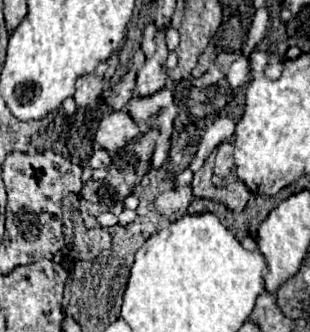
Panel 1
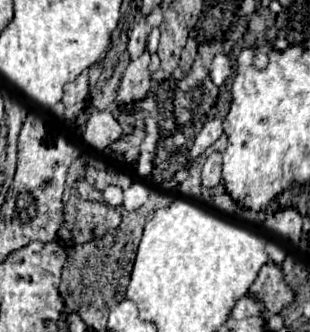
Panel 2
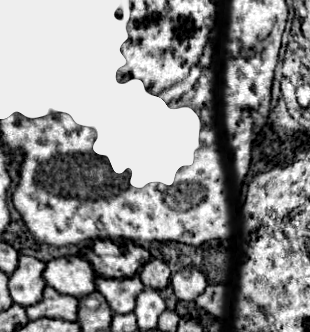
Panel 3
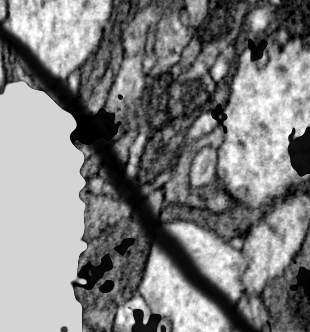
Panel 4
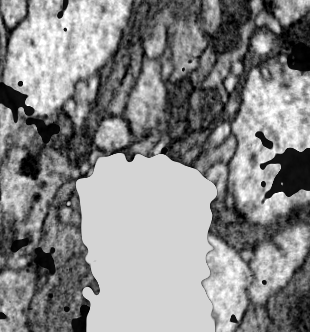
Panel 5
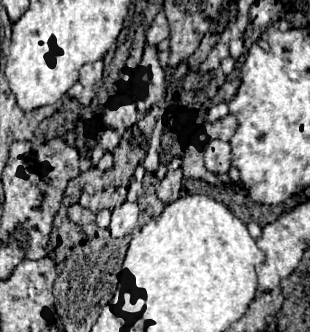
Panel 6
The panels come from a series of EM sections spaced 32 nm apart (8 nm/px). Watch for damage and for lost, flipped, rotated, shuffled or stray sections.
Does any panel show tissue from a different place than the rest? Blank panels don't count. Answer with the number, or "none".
3

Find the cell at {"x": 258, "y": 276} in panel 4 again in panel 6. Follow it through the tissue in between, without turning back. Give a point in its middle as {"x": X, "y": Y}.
{"x": 284, "y": 241}

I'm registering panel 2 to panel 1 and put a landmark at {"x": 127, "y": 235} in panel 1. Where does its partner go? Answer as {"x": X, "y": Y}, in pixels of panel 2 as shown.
{"x": 136, "y": 211}

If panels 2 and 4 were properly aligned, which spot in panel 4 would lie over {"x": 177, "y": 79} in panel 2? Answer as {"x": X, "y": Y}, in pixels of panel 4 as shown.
{"x": 175, "y": 73}

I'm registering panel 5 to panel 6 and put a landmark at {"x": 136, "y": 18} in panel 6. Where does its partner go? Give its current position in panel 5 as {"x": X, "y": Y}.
{"x": 135, "y": 32}

